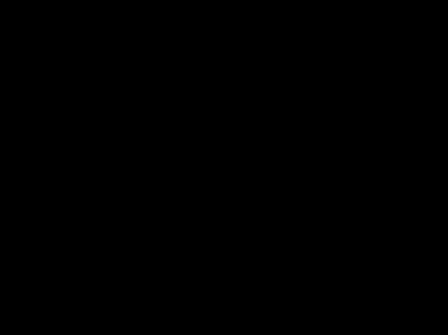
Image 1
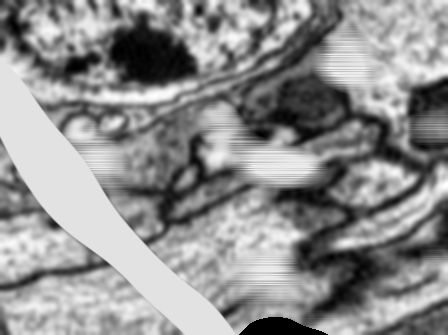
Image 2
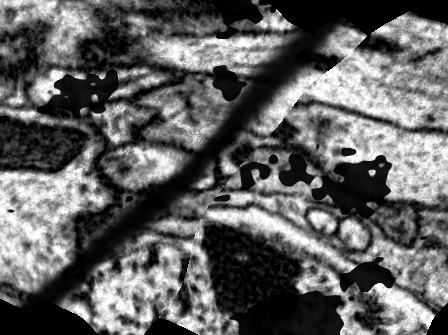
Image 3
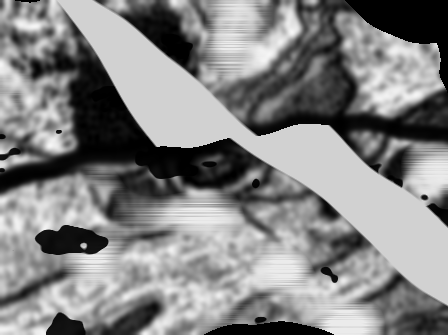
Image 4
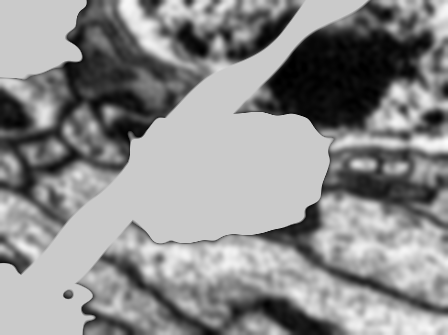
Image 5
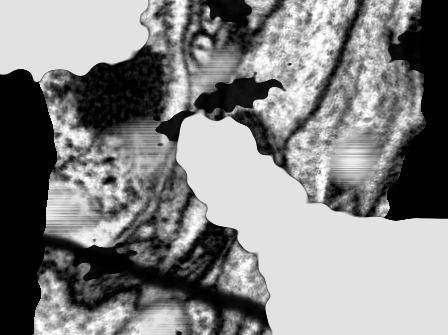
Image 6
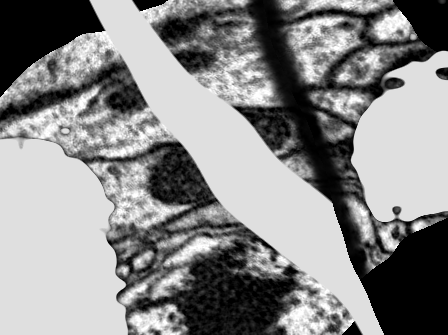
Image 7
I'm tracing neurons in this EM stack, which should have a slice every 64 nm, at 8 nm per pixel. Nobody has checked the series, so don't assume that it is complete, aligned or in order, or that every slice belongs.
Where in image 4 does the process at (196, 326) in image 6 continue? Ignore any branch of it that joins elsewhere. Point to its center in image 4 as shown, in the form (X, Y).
(365, 139)

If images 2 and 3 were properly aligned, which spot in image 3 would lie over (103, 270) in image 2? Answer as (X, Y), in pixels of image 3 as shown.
(354, 103)

